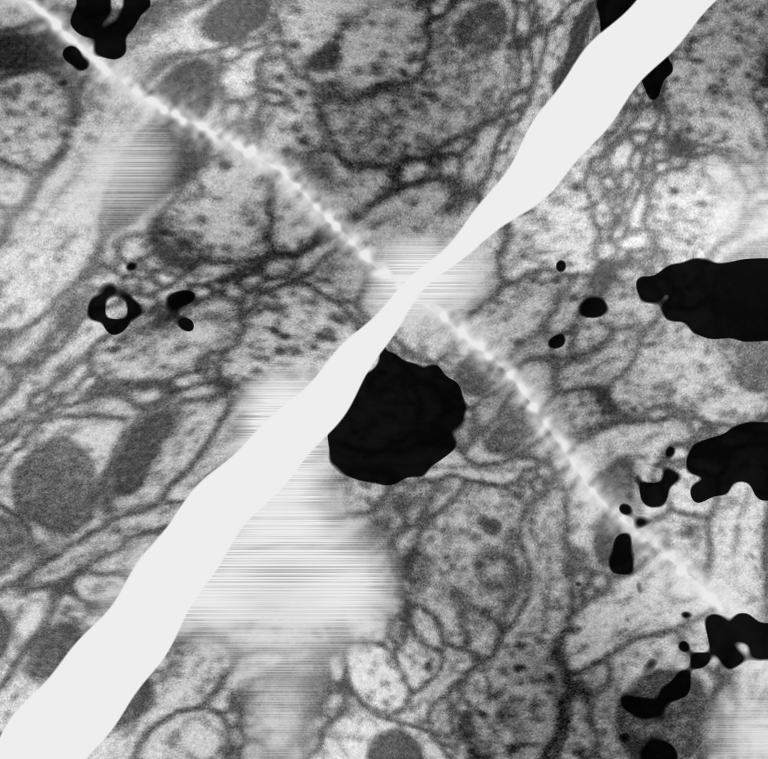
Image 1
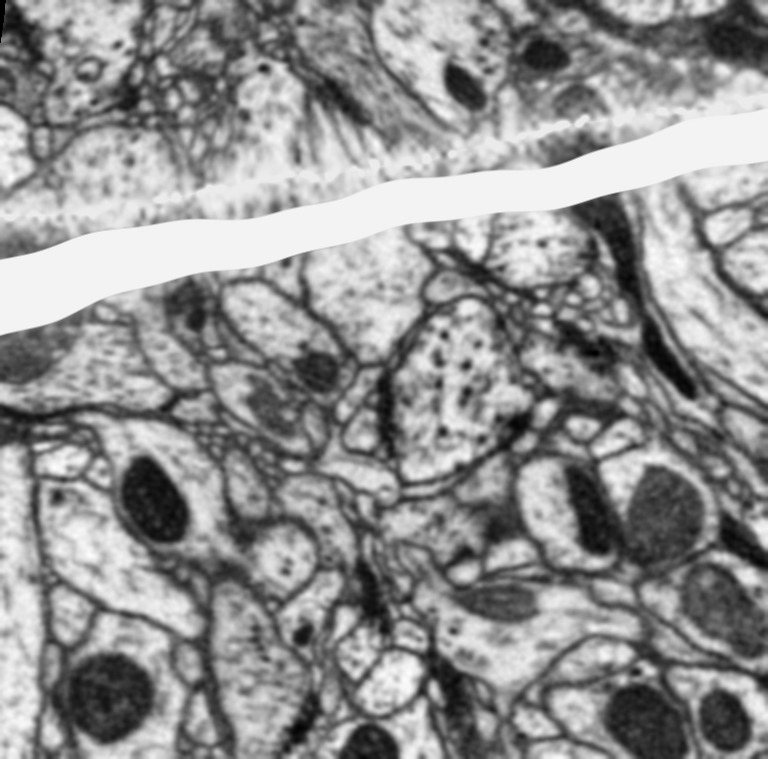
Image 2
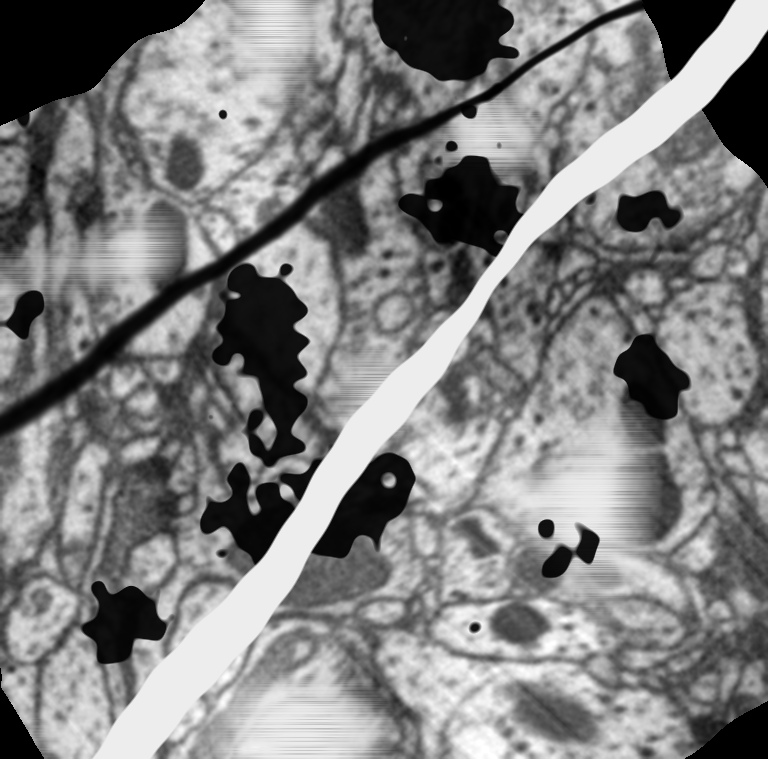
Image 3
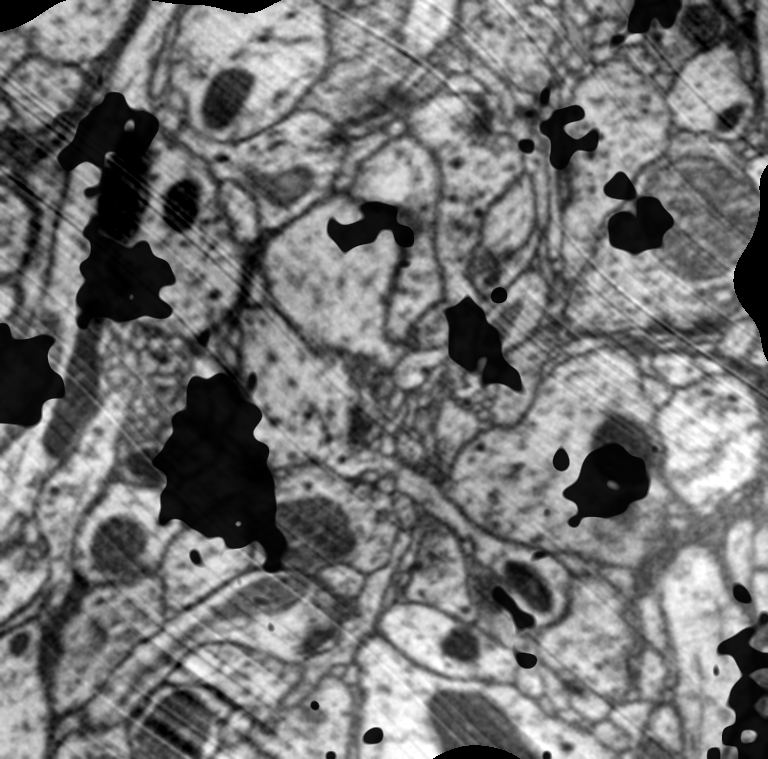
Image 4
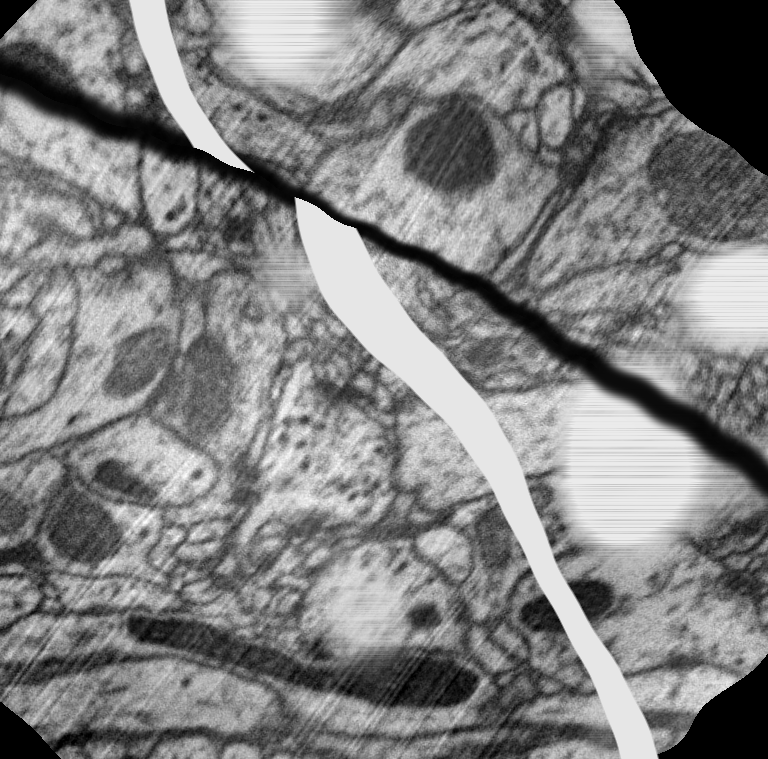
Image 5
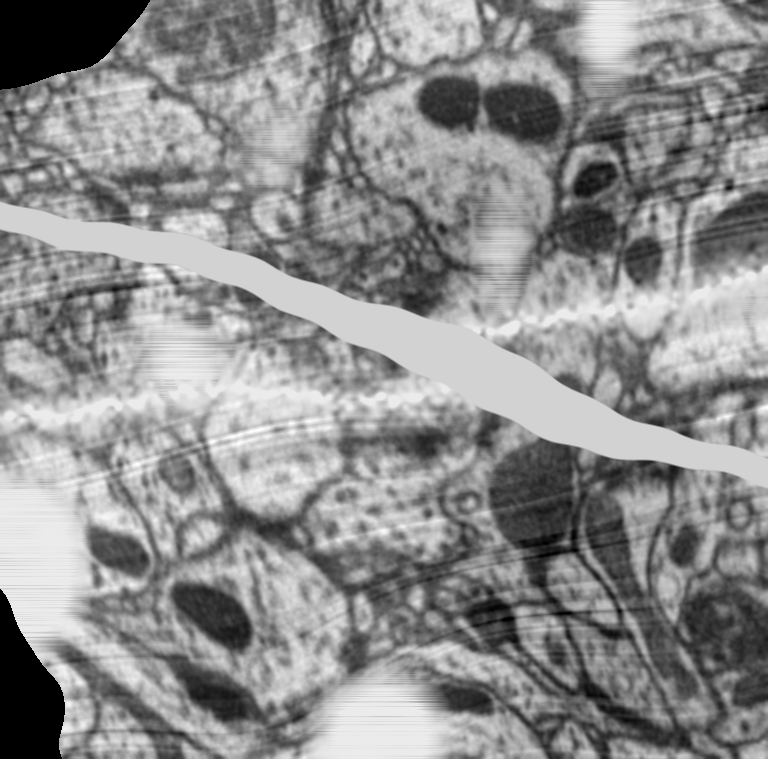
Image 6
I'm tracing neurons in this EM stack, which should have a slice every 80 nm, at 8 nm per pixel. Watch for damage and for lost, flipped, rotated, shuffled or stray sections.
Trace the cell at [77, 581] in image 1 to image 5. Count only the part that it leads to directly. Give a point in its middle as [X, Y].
[35, 383]

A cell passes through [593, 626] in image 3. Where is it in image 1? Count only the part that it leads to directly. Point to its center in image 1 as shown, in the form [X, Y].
[374, 675]

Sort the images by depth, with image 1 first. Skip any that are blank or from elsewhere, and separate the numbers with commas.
1, 2, 5, 4, 6, 3

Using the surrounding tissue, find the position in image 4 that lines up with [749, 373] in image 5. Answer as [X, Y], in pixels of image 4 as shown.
[567, 85]

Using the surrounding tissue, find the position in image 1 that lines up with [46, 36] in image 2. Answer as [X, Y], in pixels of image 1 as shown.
[757, 56]

